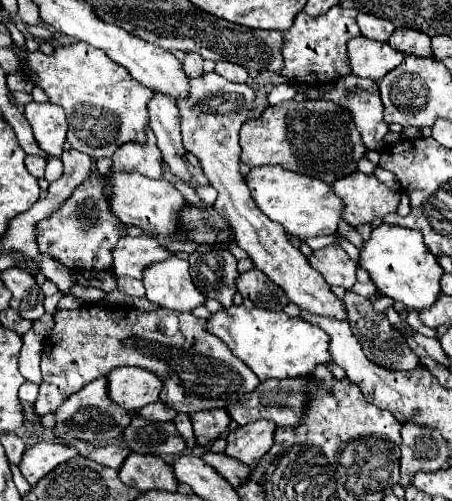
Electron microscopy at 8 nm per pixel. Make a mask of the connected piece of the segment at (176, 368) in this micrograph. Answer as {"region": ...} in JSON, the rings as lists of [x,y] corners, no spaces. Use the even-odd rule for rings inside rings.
{"region":[[[84,305],[74,311],[58,309],[54,313],[54,323],[42,353],[44,383],[34,403],[40,417],[58,409],[66,397],[90,381],[122,365],[140,365],[162,377],[164,389],[160,399],[180,413],[228,407],[260,385],[258,377],[254,377],[254,371],[244,361],[238,361],[218,337],[206,333],[206,319],[194,317],[192,313],[176,313],[170,309],[144,313],[132,307],[120,311],[118,307],[100,309],[96,305]]]}

